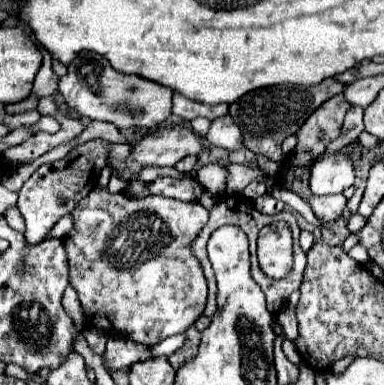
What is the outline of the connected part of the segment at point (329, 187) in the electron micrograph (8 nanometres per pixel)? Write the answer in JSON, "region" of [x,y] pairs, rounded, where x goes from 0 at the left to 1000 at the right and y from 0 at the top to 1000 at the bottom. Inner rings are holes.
{"region":[[[891,395],[849,405],[839,421],[823,421],[807,442],[807,494],[823,509],[885,504],[896,488],[922,478],[922,436],[906,405]]]}

